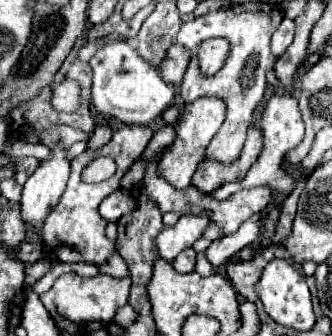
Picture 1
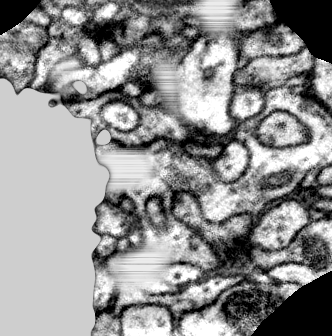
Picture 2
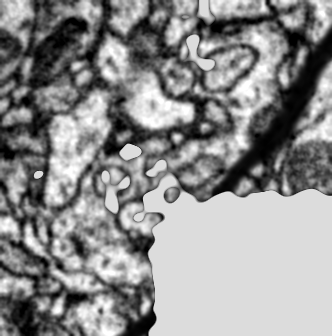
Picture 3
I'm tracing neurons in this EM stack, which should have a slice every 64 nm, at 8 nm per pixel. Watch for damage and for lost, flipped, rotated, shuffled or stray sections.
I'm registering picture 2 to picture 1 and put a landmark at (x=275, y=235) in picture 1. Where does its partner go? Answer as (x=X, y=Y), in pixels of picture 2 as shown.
(x=186, y=294)

